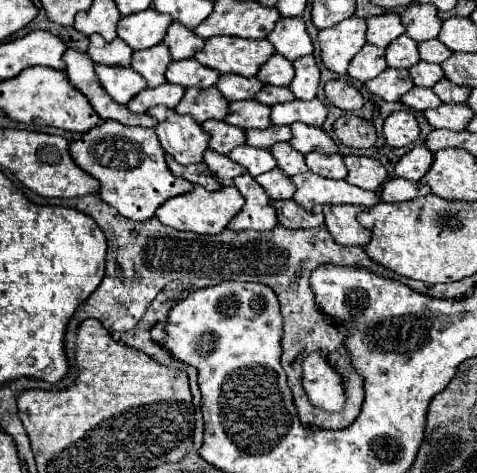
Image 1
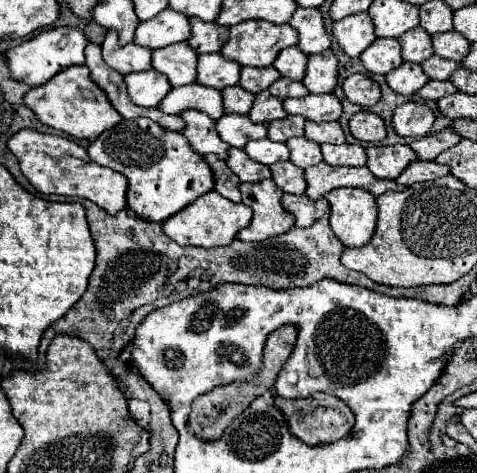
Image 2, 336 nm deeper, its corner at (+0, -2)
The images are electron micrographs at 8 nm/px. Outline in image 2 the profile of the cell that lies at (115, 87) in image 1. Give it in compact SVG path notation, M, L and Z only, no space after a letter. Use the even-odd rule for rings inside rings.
M155 69L125 75L125 85L131 101L141 107L157 107L171 91L171 85L167 83L167 79L159 75L159 71Z

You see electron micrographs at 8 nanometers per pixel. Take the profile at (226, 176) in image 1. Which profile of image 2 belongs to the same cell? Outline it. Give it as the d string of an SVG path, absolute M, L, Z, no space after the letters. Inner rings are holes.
M229 149L229 159L227 159L229 169L243 181L243 183L257 183L267 177L271 177L271 171L267 165L253 161L243 149Z

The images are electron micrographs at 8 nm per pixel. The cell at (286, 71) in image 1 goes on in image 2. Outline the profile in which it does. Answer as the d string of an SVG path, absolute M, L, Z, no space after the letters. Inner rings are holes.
M297 45L283 49L277 59L275 59L275 69L283 75L289 77L293 81L301 81L305 77L305 63L307 63L307 55L303 55L303 51L299 51Z

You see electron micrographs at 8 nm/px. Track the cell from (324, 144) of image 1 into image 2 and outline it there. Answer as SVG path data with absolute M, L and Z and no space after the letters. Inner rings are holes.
M307 121L305 123L305 137L319 143L319 145L323 145L323 143L333 143L333 145L345 143L345 133L343 133L339 121L329 121L329 123Z

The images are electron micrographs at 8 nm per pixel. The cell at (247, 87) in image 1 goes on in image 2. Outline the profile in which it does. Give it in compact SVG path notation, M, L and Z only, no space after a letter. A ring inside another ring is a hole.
M243 67L241 69L241 81L239 85L251 93L259 93L269 89L269 85L273 81L277 81L281 75L279 71L275 71L275 67L265 67L265 69L257 69L257 67Z

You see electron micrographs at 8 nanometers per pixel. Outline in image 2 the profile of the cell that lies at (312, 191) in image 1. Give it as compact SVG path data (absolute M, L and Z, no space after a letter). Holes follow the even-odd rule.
M325 161L305 169L307 195L311 199L321 199L325 193L337 187L361 187L373 195L383 195L385 191L405 191L391 179L375 179L367 167L333 167Z

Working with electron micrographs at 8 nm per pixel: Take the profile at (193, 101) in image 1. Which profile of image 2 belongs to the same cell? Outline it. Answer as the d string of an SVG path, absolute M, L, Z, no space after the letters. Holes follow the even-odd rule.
M233 85L233 87L227 87L221 91L223 95L223 103L225 103L225 113L249 113L253 101L255 101L255 95L245 91L241 85Z

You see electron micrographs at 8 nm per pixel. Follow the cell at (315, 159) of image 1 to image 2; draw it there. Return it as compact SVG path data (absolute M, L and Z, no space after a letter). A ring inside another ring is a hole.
M357 143L349 145L321 145L323 151L323 161L329 165L347 165L347 167L361 167L367 163L367 155L365 149Z

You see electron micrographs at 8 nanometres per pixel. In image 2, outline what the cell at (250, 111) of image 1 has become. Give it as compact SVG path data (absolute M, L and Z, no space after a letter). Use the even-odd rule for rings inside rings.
M269 91L257 93L257 99L249 111L253 123L269 123L273 119L283 119L287 113L283 111L283 101L275 99Z

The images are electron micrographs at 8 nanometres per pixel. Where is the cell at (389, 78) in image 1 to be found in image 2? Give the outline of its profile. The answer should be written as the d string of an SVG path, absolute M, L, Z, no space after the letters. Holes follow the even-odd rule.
M403 63L387 73L389 87L399 95L415 95L427 81L429 77L423 73L421 65L415 63Z

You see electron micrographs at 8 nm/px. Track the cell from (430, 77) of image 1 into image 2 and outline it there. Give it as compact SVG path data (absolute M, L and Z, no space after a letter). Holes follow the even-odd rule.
M431 55L429 59L425 59L425 61L421 63L421 67L423 67L423 71L425 71L425 75L427 75L429 79L447 81L449 75L459 67L459 63L447 61L447 59L439 57L439 55Z

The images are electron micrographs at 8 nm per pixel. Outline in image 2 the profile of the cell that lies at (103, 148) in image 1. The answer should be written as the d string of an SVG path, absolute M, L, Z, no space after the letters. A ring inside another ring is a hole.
M147 117L121 121L113 129L101 133L89 145L87 153L91 161L127 177L127 205L135 215L147 221L163 223L215 187L215 179L205 157L197 151L191 151L191 145L187 145L187 139L181 133L163 129Z

